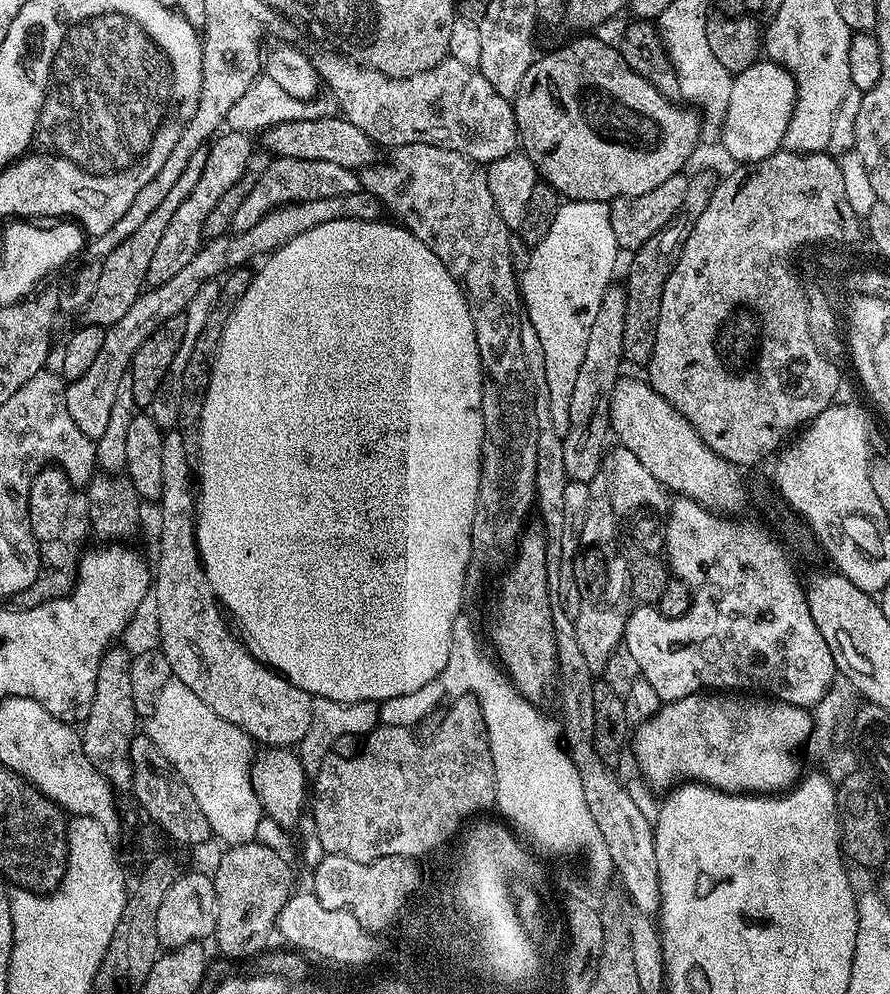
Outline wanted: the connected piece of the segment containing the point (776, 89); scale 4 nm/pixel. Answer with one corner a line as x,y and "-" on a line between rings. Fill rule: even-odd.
761,58
754,66
735,73
730,86
730,102
726,106
724,122
719,129
719,143
733,155
737,162
753,164
762,158
770,158
770,154
781,151
786,134
786,126
790,126
790,114
794,114
794,102
796,101
796,83
794,78
781,64
773,60

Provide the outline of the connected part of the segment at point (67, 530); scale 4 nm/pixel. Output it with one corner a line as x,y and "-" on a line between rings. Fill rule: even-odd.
55,466
41,468
28,487
28,521
40,551
40,569
34,582
18,597
21,608
33,608
71,592
76,584
80,558
92,532
87,495
70,482
61,468

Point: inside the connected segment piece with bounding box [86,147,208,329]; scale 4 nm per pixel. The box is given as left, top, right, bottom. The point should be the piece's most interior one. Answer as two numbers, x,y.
123,274

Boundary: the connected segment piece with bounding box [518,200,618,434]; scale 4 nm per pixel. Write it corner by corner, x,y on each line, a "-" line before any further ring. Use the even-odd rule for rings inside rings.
569,200
561,203
559,210
556,212
554,222
550,222
550,230
541,240
535,241
532,253
528,256
528,265
522,268
518,279
520,282
520,295
522,297
522,308
526,313
526,318
534,326
538,333
538,338
542,342
542,354
546,358
546,374
542,381
542,388
548,391
548,416
552,419
552,428
557,434
567,432
570,426
570,398
574,395
574,381
578,379
578,370
582,367
582,358
586,358
586,342
590,338
590,326
594,326
594,317
598,314
598,306
602,306
604,292
613,283
612,275
616,272
616,239
614,238
614,226
610,226
610,207
605,202
582,202
581,200

